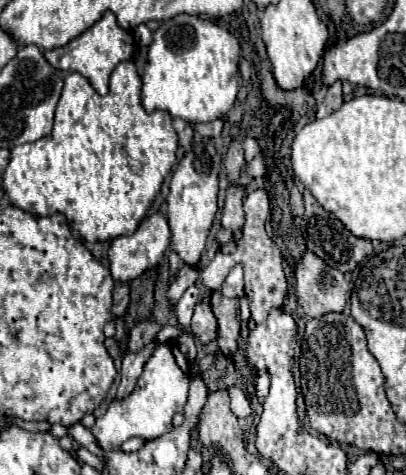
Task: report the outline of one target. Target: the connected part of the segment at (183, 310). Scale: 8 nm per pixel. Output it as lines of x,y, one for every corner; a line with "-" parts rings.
192,285
186,289
182,299
176,303
176,315
184,329
188,329
188,325
190,325
190,319
192,319
194,307
196,307
196,299
198,299
198,286

